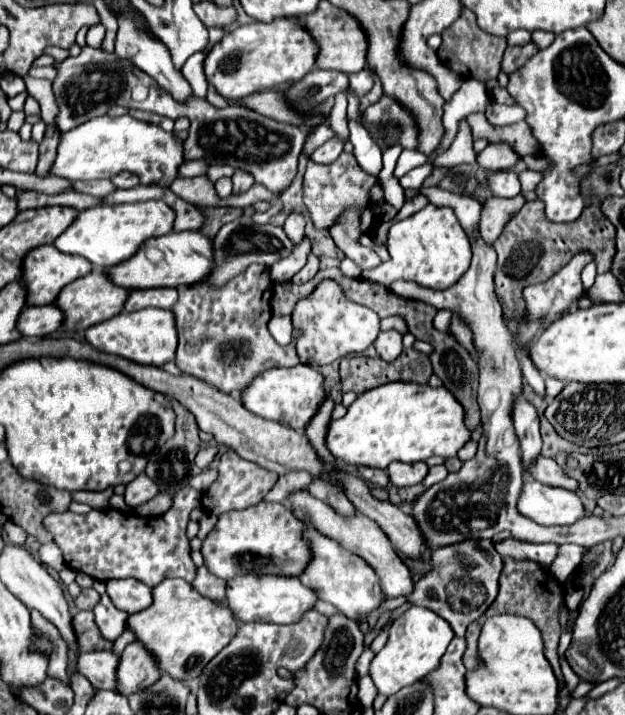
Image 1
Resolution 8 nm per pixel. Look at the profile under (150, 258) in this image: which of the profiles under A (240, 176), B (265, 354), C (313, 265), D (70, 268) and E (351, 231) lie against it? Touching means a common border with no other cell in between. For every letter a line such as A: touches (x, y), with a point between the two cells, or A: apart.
A: apart
B: touches (192, 284)
C: apart
D: apart
E: apart

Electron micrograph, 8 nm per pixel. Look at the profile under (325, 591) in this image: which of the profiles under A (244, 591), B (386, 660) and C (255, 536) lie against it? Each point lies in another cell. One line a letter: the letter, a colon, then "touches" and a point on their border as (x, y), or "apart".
A: touches (309, 586)
B: apart
C: touches (305, 542)

